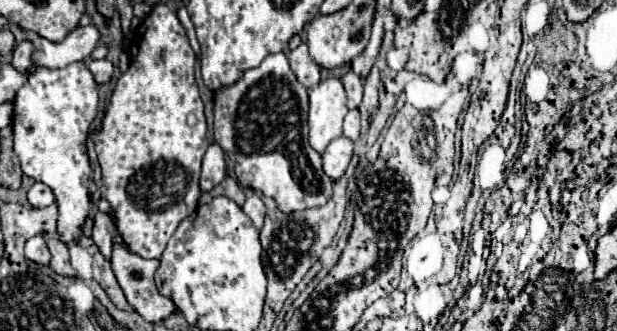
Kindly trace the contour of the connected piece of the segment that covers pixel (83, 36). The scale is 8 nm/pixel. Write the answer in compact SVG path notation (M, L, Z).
M95 25L77 27L61 43L51 43L35 35L33 61L43 67L67 67L75 61L87 59L93 53L93 49L99 45L99 41L101 41L101 33L97 31Z

